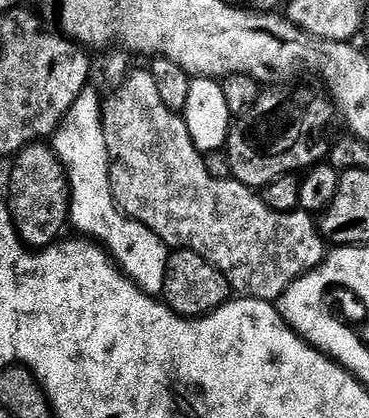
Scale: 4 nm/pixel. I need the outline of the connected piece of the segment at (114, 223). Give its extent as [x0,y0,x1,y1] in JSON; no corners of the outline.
[50,85,170,294]

